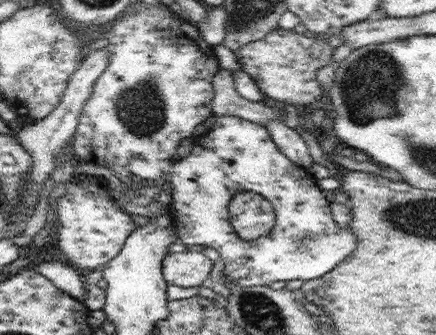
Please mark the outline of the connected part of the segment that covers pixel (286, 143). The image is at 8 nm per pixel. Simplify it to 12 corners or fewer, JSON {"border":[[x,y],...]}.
{"border":[[283,119],[267,123],[275,145],[295,165],[314,163],[305,139]]}

